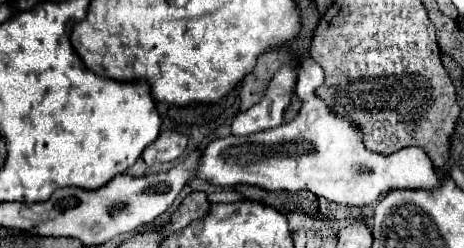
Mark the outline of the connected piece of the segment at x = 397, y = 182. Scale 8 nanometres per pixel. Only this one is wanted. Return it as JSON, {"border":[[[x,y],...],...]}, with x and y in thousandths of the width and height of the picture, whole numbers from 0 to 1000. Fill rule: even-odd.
{"border":[[[662,234],[640,315],[640,387],[653,403],[644,460],[601,516],[459,565],[429,645],[429,718],[476,758],[541,742],[567,766],[662,766],[683,798],[774,839],[813,823],[851,758],[933,758],[950,734],[933,653],[907,597],[869,597],[847,629],[795,613],[782,589],[774,508],[752,476],[718,460],[713,435],[679,387],[692,339],[692,266]]]}

